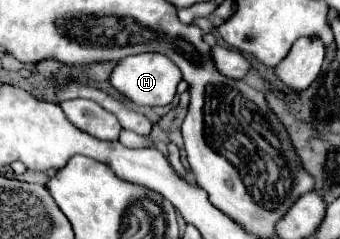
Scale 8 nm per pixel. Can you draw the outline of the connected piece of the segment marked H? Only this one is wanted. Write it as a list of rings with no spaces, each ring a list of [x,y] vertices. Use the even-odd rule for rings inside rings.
[[[140,53],[118,61],[110,73],[110,83],[136,105],[170,105],[182,81],[180,69],[162,53]]]

